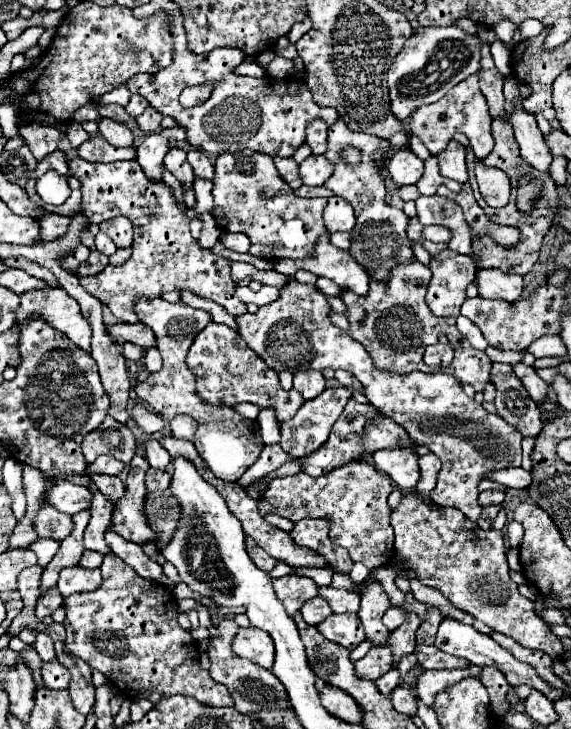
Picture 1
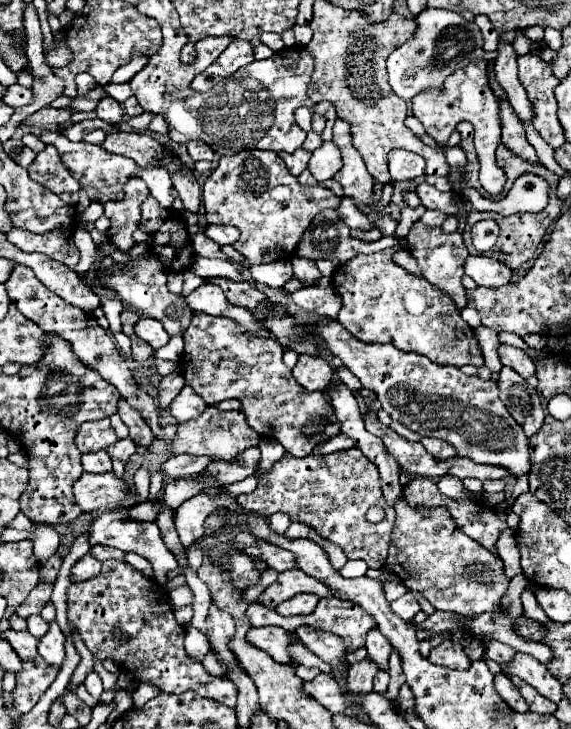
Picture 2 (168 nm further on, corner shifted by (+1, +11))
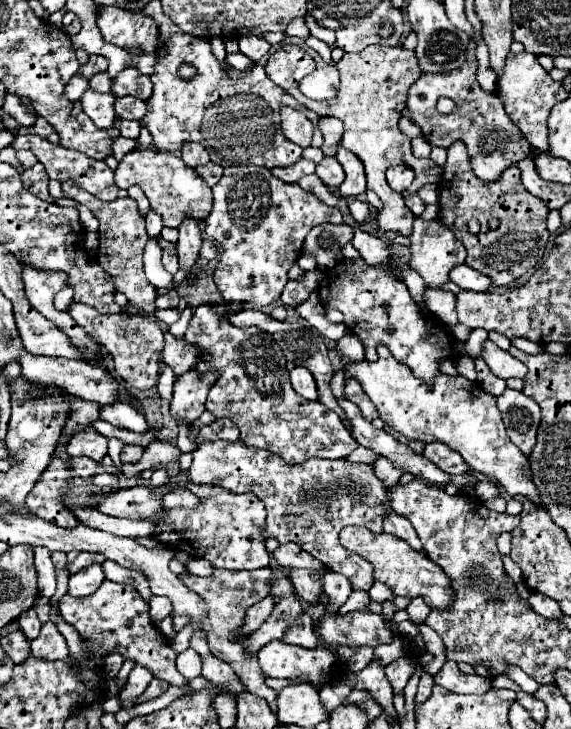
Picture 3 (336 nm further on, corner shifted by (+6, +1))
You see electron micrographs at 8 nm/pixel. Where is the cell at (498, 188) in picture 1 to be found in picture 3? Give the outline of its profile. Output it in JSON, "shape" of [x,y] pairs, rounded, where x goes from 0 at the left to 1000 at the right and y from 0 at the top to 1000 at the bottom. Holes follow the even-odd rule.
{"shape":[[[823,58],[820,80],[813,85],[809,96],[795,96],[788,102],[739,102],[718,118],[711,148],[715,148],[722,167],[736,173],[736,178],[753,200],[785,203],[795,192],[816,195],[820,211],[823,211],[823,228],[827,228],[830,239],[841,247],[858,250],[865,244],[876,244],[883,230],[897,228],[904,222],[904,217],[935,214],[935,211],[932,211],[932,200],[921,195],[921,189],[914,189],[914,181],[907,178],[907,173],[900,173],[900,167],[883,154],[876,134],[869,129],[848,126],[841,121],[841,115],[834,110],[830,69],[834,69],[834,58]],[[771,132],[785,132],[799,140],[799,148],[792,156],[771,156],[764,151],[764,137]],[[851,198],[858,203],[855,209],[848,206]]]}

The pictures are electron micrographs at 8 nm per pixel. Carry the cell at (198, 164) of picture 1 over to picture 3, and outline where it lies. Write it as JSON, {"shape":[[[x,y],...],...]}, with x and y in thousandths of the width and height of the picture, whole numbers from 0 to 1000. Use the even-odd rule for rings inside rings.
{"shape":[[[326,198],[319,200],[315,206],[315,217],[333,228],[333,230],[343,230],[343,228],[354,228],[354,225],[364,225],[368,217],[364,217],[364,209],[350,200],[350,198]]]}

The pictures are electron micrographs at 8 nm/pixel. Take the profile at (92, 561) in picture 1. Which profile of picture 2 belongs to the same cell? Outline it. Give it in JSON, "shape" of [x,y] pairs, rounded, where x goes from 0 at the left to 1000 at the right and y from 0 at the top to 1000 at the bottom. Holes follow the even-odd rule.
{"shape":[[[163,749],[159,752],[159,760],[184,771],[184,768],[208,768],[208,771],[219,771],[219,757],[215,754],[205,754],[205,752],[187,752],[187,749]]]}

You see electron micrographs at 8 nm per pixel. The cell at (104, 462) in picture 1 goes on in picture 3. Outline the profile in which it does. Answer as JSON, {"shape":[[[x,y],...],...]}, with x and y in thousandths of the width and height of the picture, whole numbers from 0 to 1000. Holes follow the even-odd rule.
{"shape":[[[221,609],[214,615],[214,634],[242,634],[249,620],[252,620],[249,612],[228,612],[228,609]]]}

